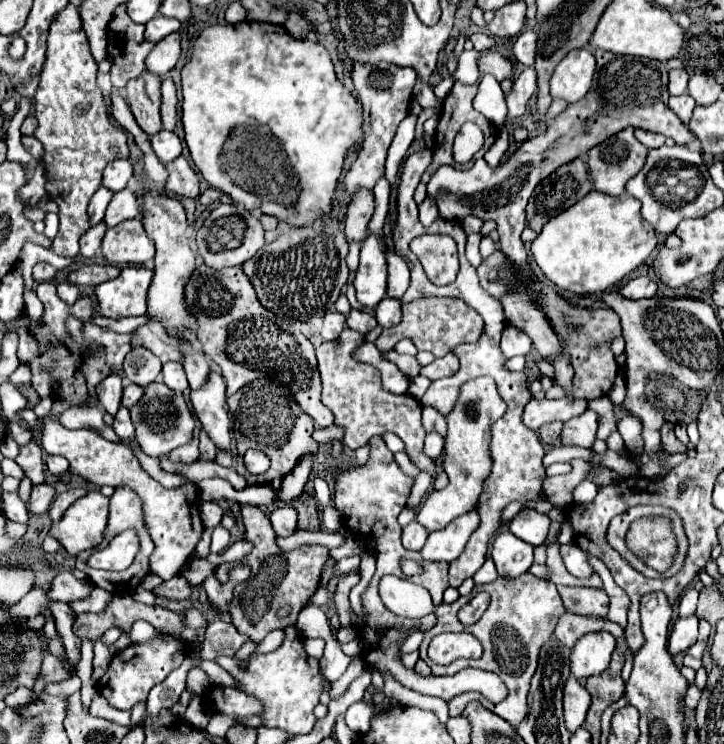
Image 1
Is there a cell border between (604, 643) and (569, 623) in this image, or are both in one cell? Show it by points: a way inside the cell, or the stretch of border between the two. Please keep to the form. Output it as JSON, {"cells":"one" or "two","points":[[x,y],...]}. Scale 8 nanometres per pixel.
{"cells":"two","points":[[571,650],[576,646],[576,643],[582,637],[584,637],[584,635],[603,630],[608,631],[608,633],[611,633],[617,639],[618,643]]}

